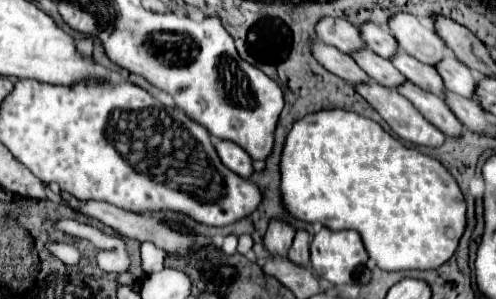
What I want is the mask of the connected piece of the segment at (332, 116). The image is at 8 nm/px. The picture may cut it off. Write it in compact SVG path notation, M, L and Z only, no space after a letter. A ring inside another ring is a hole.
M318 111L296 121L286 137L280 171L280 191L288 213L302 221L318 221L332 231L356 229L368 257L374 259L382 271L438 269L456 253L466 229L466 201L452 173L438 159L414 147L404 147L376 121L354 111Z

